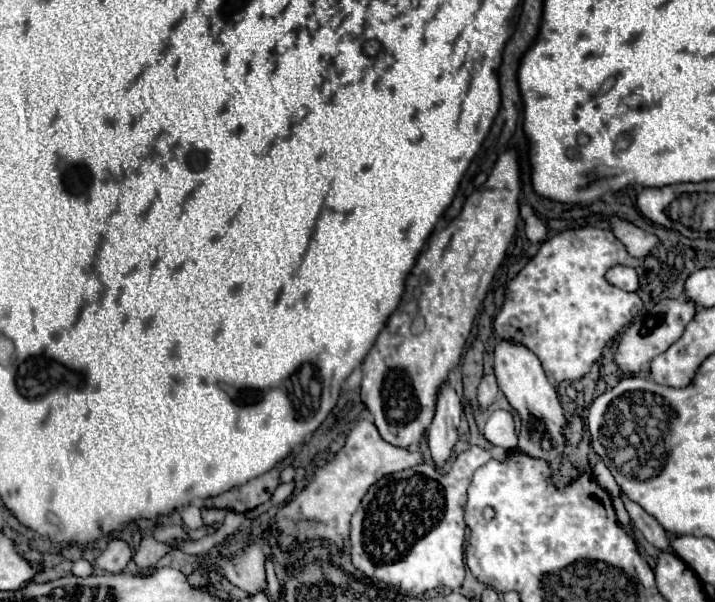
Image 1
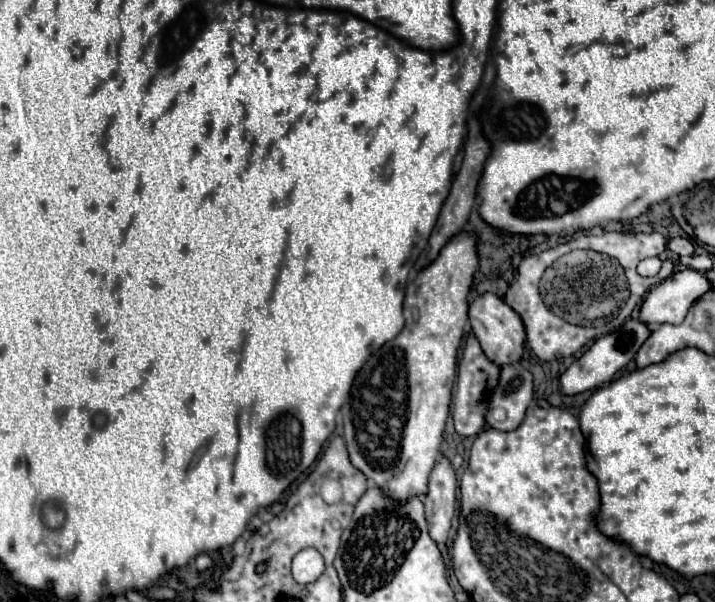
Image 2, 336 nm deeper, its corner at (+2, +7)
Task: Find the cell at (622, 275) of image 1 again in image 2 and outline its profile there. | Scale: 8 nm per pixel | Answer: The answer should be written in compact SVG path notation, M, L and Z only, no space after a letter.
M651 257L651 259L643 259L639 265L637 265L637 271L639 275L643 277L653 277L657 275L661 269L661 259L659 257Z

